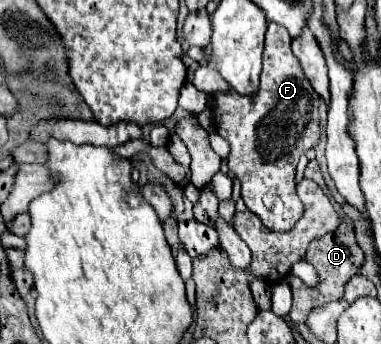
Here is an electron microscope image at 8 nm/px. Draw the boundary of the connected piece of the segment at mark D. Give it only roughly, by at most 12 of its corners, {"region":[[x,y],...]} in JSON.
{"region":[[351,223],[315,239],[305,261],[319,283],[288,283],[291,319],[303,323],[313,307],[343,297],[363,265]]}

